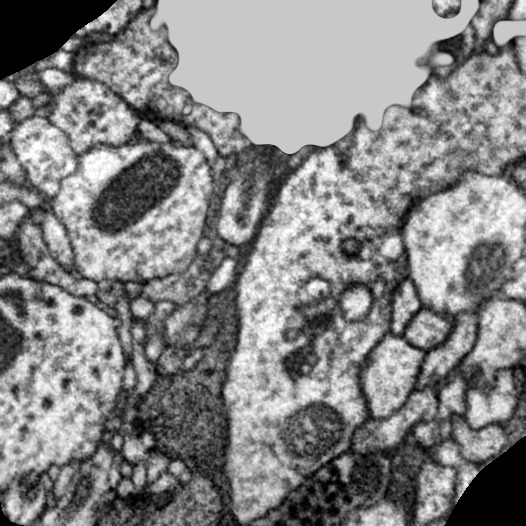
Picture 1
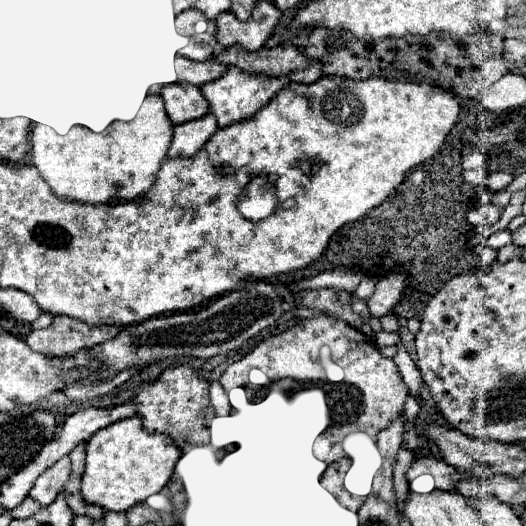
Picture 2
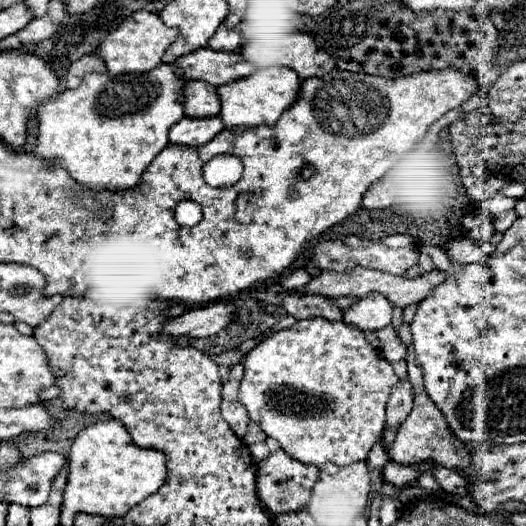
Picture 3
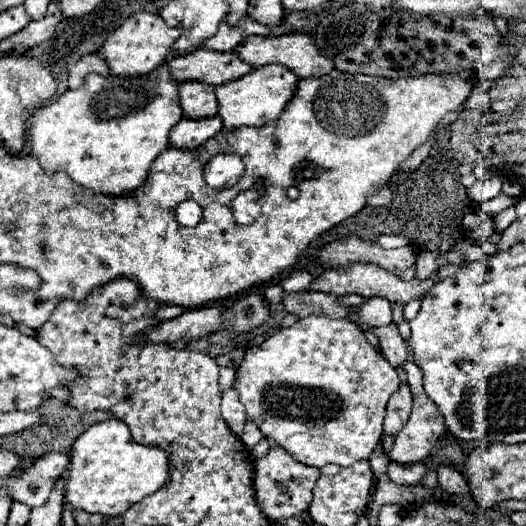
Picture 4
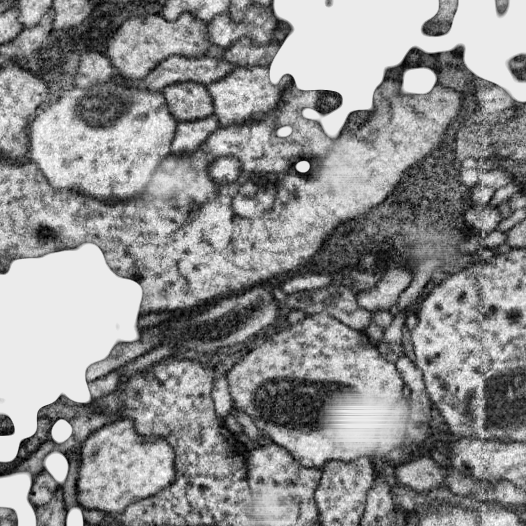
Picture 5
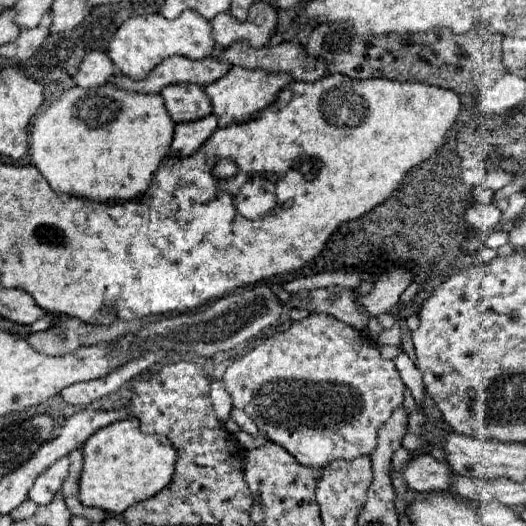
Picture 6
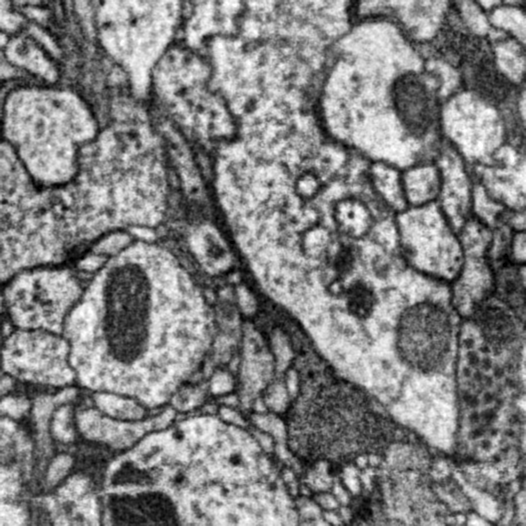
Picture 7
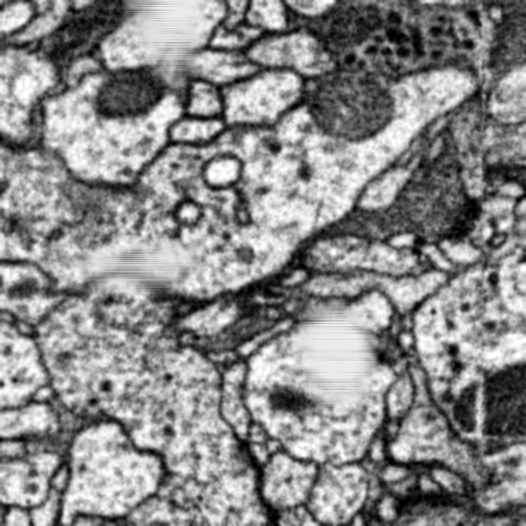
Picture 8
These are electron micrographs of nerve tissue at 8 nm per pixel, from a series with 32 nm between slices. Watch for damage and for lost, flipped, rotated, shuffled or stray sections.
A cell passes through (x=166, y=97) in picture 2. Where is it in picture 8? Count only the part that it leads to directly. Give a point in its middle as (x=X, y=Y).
(x=205, y=99)

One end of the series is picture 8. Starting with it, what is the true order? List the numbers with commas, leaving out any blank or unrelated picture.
8, 3, 4, 7, 1, 5, 6, 2

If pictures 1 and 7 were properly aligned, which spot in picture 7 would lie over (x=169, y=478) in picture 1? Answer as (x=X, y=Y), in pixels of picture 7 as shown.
(x=366, y=474)

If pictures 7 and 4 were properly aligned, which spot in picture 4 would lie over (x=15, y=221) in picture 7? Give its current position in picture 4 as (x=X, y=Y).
(x=204, y=508)

